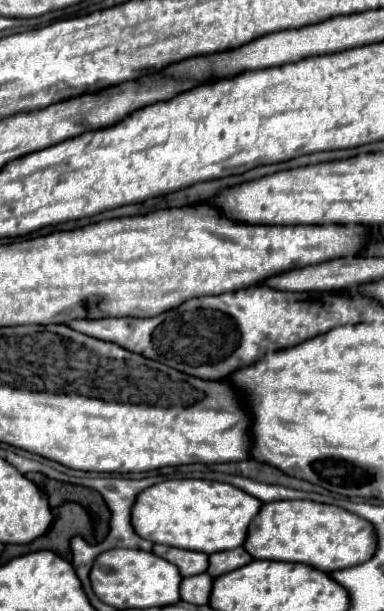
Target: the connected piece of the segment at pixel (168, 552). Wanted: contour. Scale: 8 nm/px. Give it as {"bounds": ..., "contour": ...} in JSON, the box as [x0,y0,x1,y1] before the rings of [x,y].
{"bounds":[152,545,208,577],"contour":[[[154,545],[152,551],[154,551],[158,557],[174,563],[184,577],[198,575],[198,573],[192,573],[192,571],[204,573],[206,567],[208,567],[208,555],[206,555],[206,553],[200,553],[200,551],[188,551],[188,549],[166,547],[166,545]]]}

